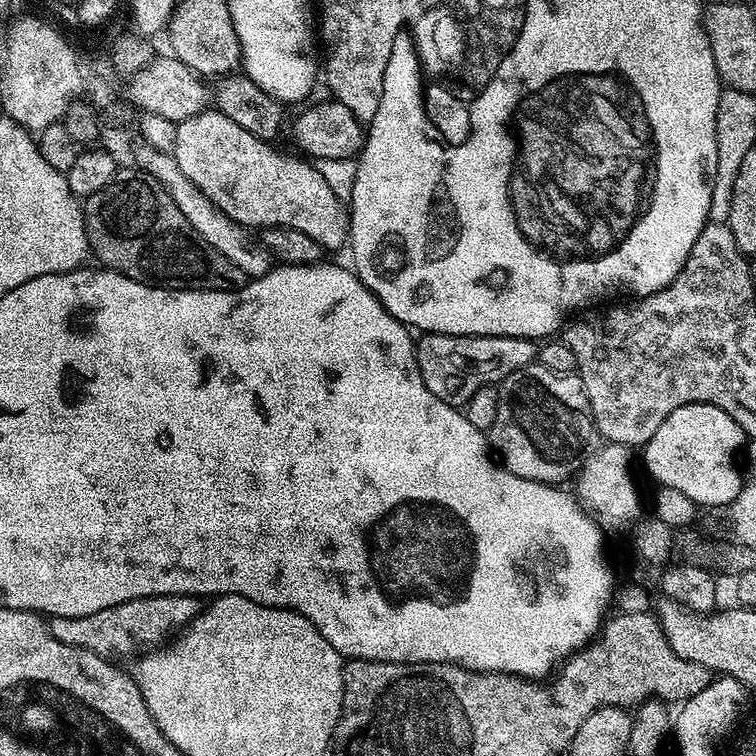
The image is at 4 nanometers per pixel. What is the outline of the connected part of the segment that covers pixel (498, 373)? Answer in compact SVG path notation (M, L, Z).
M430 332L416 340L416 361L422 374L422 382L442 402L453 406L464 406L475 392L487 384L499 385L514 370L524 368L537 359L535 343L517 336L455 336Z

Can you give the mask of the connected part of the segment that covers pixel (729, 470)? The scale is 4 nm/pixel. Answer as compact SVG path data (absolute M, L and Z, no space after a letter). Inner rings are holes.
M709 404L682 406L643 445L644 468L659 487L679 490L698 506L723 509L738 496L742 487L741 469L739 472L732 467L736 464L736 455L741 455L745 440L744 431L726 410Z

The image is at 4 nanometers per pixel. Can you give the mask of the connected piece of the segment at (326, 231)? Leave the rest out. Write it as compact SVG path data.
M219 110L196 113L177 123L176 130L177 138L170 152L181 172L234 222L249 230L302 230L324 250L349 243L349 209L315 163L286 156L272 148L276 146L269 141L259 140L250 130L242 130L234 118Z

